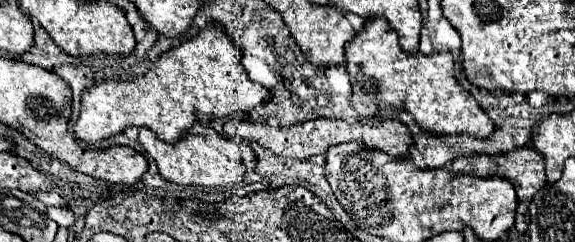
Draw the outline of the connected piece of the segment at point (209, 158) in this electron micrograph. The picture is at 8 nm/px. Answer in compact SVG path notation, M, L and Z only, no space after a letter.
M193 123L193 129L189 129L189 133L185 133L185 137L175 143L161 143L161 139L151 129L139 129L139 143L155 159L159 175L179 185L233 185L239 177L255 167L255 153L249 143L229 141L205 123Z

